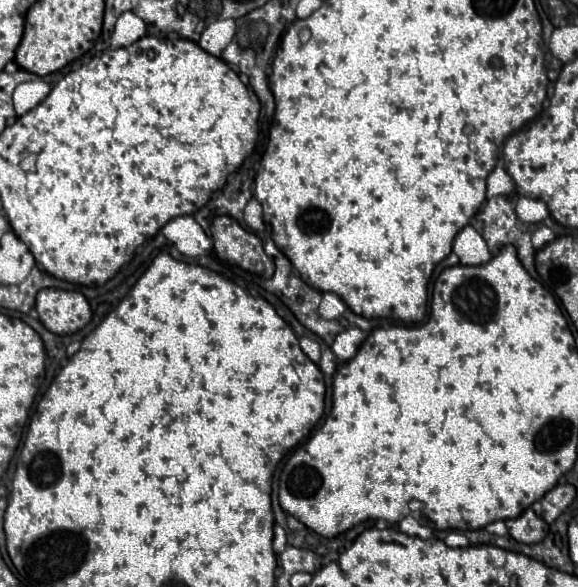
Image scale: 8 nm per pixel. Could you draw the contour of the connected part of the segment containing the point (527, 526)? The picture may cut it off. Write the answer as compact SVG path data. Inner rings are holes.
M533 509L523 511L515 519L507 519L505 525L509 529L509 535L521 543L539 543L549 531L549 525L541 517L537 517Z

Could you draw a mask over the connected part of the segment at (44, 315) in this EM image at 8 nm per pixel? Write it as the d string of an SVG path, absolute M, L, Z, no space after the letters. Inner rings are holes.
M53 287L39 291L35 309L39 313L39 321L57 335L75 333L91 321L89 303L77 291L63 291Z

